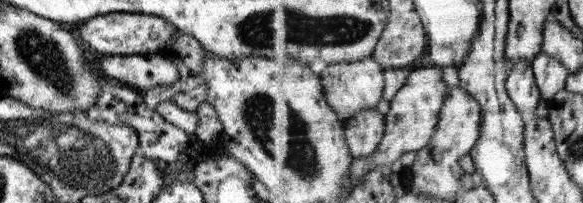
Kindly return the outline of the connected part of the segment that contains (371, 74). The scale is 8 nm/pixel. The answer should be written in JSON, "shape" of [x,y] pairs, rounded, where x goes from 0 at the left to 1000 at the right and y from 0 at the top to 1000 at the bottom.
{"shape":[[[640,271],[609,305],[568,315],[551,340],[549,355],[561,507],[573,532],[587,596],[605,581],[624,542],[647,532],[648,512],[655,507],[659,438],[662,433],[660,330],[650,315],[650,300],[643,296]]]}

